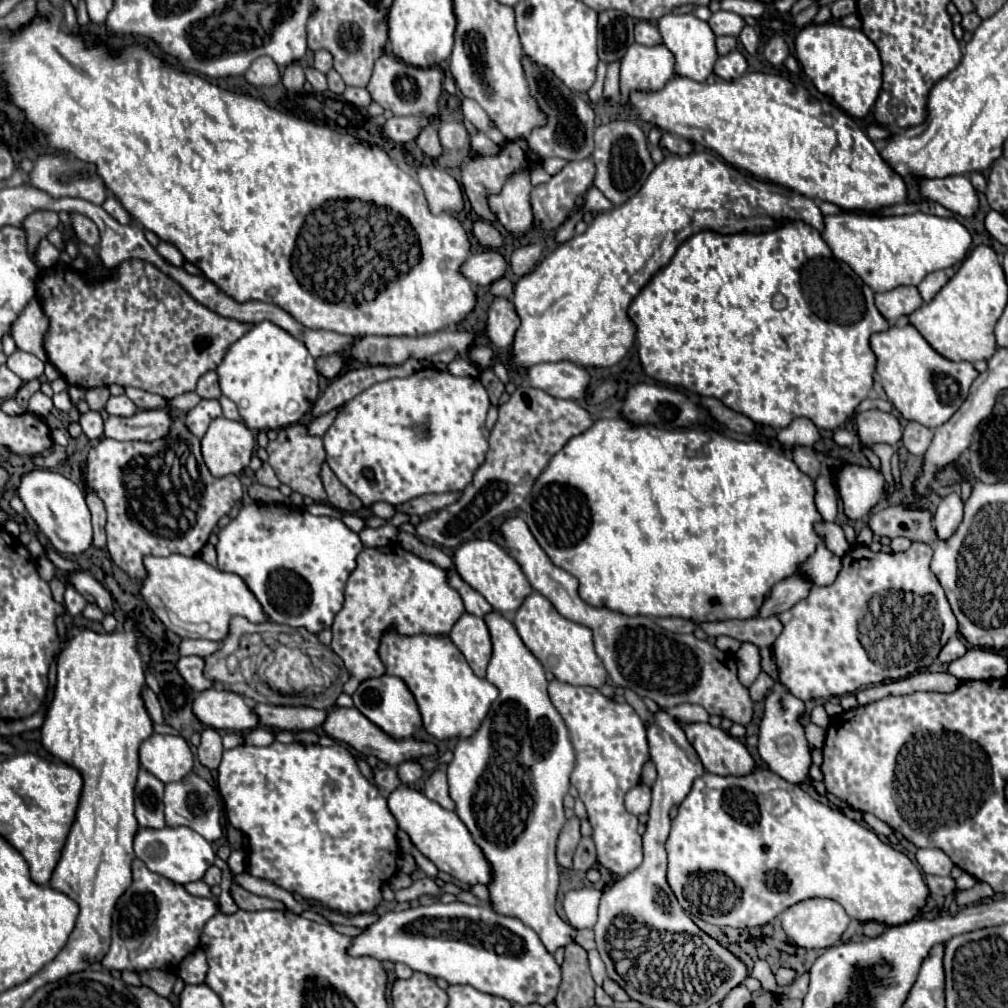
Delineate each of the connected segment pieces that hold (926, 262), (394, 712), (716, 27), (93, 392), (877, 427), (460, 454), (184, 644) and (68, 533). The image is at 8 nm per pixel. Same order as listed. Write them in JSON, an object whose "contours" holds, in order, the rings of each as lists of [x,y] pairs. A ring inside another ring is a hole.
{"contours":[[[[923,211],[901,217],[869,217],[859,213],[827,215],[821,235],[833,255],[845,261],[875,293],[901,285],[919,285],[927,273],[961,263],[971,247],[971,235],[959,221]]],[[[383,675],[377,679],[363,681],[363,685],[359,685],[359,689],[353,693],[353,701],[355,701],[355,707],[367,719],[371,719],[377,727],[381,727],[385,733],[389,733],[395,739],[413,737],[415,731],[421,727],[421,715],[419,715],[415,697],[409,691],[409,687],[405,685],[405,681],[399,677]]],[[[721,9],[721,11],[711,15],[709,25],[711,25],[715,35],[733,35],[733,37],[737,37],[741,33],[741,29],[745,27],[745,21],[743,21],[741,15]]],[[[99,387],[99,389],[89,389],[87,395],[85,395],[89,407],[93,411],[101,411],[109,399],[109,389],[107,387]]],[[[871,409],[857,415],[857,437],[865,445],[875,443],[889,443],[897,445],[901,439],[901,423],[895,415]]],[[[421,369],[409,377],[393,377],[375,383],[341,407],[325,433],[323,445],[327,463],[337,479],[357,495],[365,507],[375,501],[399,505],[429,493],[463,491],[471,483],[471,477],[483,463],[487,451],[489,431],[485,429],[485,417],[489,405],[489,395],[479,379],[457,377],[449,371]],[[367,469],[373,471],[373,479],[365,475]]],[[[183,639],[179,645],[181,655],[197,655],[197,657],[207,657],[219,651],[223,645],[219,641],[209,641],[209,639]]],[[[31,471],[21,479],[19,497],[25,503],[29,515],[35,519],[37,527],[47,535],[57,551],[67,555],[81,555],[91,547],[91,511],[85,503],[85,493],[73,481],[55,471]]]]}

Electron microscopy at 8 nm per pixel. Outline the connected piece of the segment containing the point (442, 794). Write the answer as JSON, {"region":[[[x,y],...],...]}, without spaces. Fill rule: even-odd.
{"region":[[[433,771],[429,775],[429,779],[425,781],[425,795],[431,801],[435,801],[437,805],[441,805],[443,809],[447,809],[447,811],[455,809],[455,803],[451,801],[449,791],[447,791],[447,775],[445,775],[445,771]]]}

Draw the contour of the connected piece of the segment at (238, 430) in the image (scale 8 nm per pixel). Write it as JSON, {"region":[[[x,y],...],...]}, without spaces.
{"region":[[[217,417],[211,421],[205,437],[201,439],[203,459],[215,477],[239,475],[249,467],[255,437],[241,421],[227,421]]]}

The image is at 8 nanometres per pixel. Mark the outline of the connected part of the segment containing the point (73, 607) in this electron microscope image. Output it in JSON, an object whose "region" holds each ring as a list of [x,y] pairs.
{"region":[[[67,585],[67,591],[65,591],[65,607],[67,607],[67,611],[71,613],[71,615],[79,615],[79,613],[83,613],[83,609],[85,609],[85,605],[87,605],[87,601],[75,591],[75,589],[71,589],[71,585]]]}

